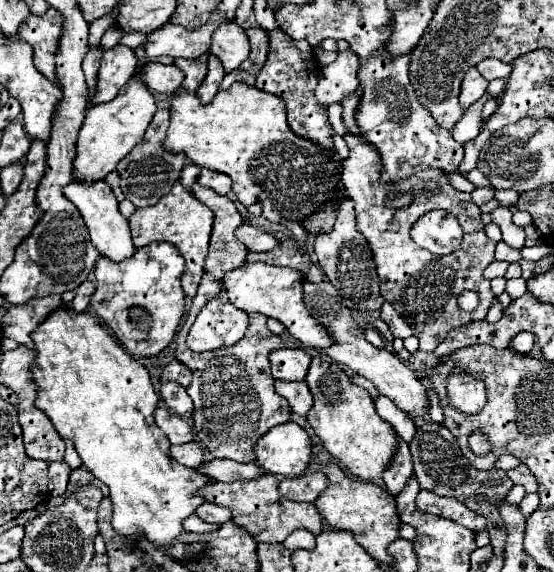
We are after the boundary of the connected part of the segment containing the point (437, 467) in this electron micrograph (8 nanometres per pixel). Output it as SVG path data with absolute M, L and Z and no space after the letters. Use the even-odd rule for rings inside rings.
M437 423L419 425L411 443L409 443L409 449L413 455L415 477L421 485L421 489L433 491L443 497L455 497L457 501L461 501L475 513L489 513L487 523L490 524L489 537L491 537L493 555L501 555L505 549L507 531L498 507L495 507L495 497L505 497L509 493L509 489L513 487L507 473L503 469L495 469L495 467L489 471L479 471L471 465L461 465L463 459L461 459L461 451L457 447L455 435L447 427L437 425ZM447 449L455 449L455 451L447 451ZM449 453L453 453L453 457ZM475 495L487 495L487 501L479 503L479 501L475 501Z

